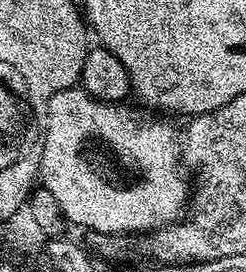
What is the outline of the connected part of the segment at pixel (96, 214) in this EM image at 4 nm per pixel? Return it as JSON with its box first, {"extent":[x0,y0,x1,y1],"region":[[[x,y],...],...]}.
{"extent":[40,87,192,235],"region":[[[81,87],[65,89],[56,95],[48,103],[46,112],[46,138],[44,139],[44,155],[42,156],[42,167],[40,170],[41,188],[52,191],[56,203],[60,203],[60,211],[64,211],[67,222],[71,226],[79,225],[82,231],[92,233],[109,233],[111,235],[131,235],[130,233],[149,234],[155,229],[164,229],[168,225],[175,224],[187,212],[188,198],[192,193],[192,185],[184,168],[182,159],[182,141],[180,133],[174,130],[173,120],[162,115],[151,115],[149,112],[141,111],[137,113],[134,109],[125,109],[127,106],[122,103],[111,103],[108,101],[98,101],[92,95],[88,95]]]}

